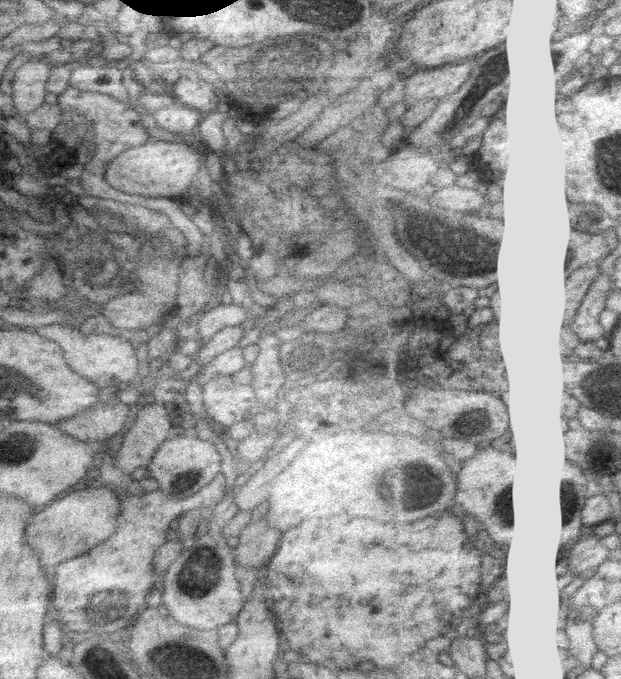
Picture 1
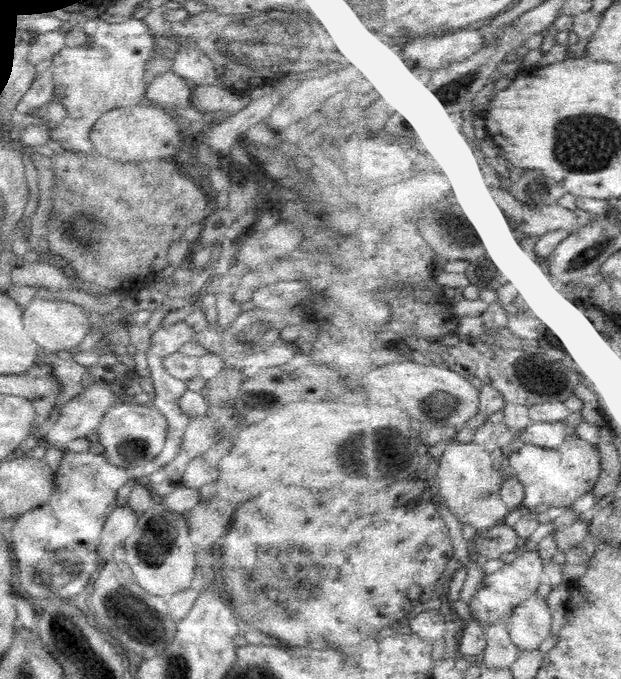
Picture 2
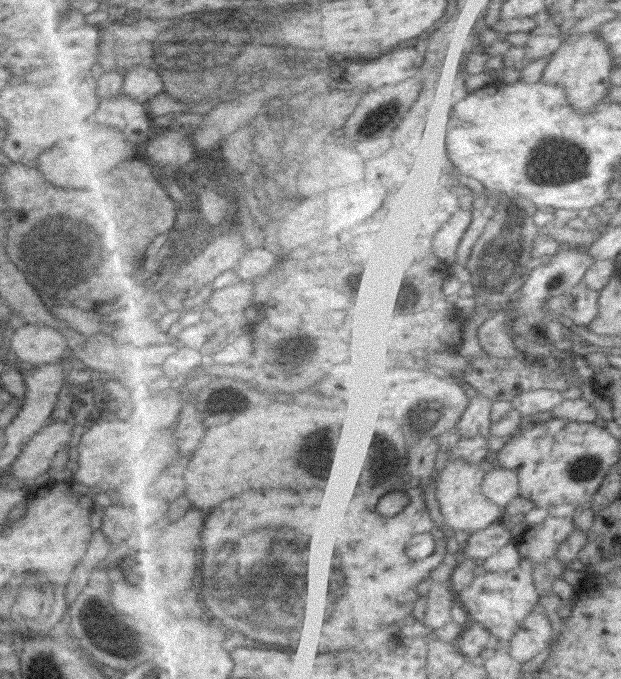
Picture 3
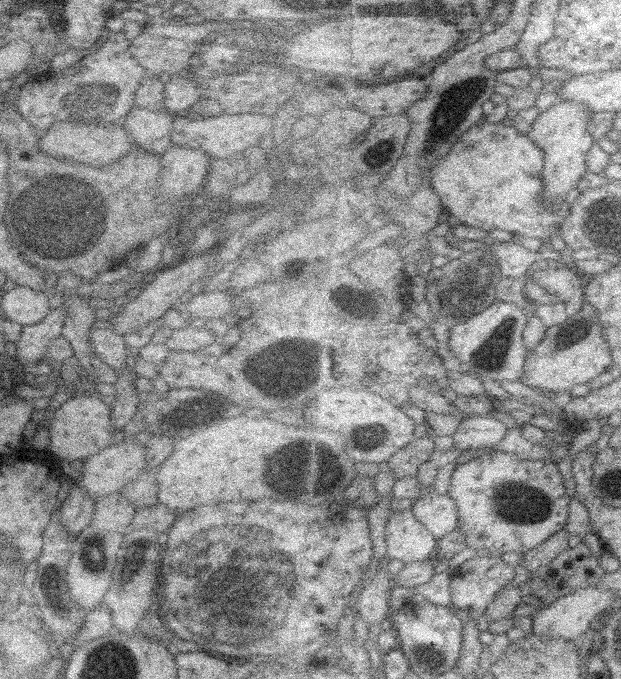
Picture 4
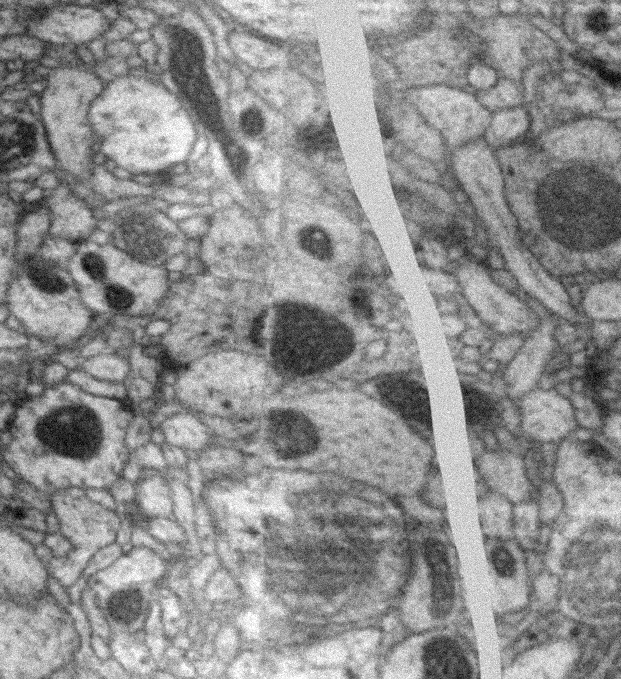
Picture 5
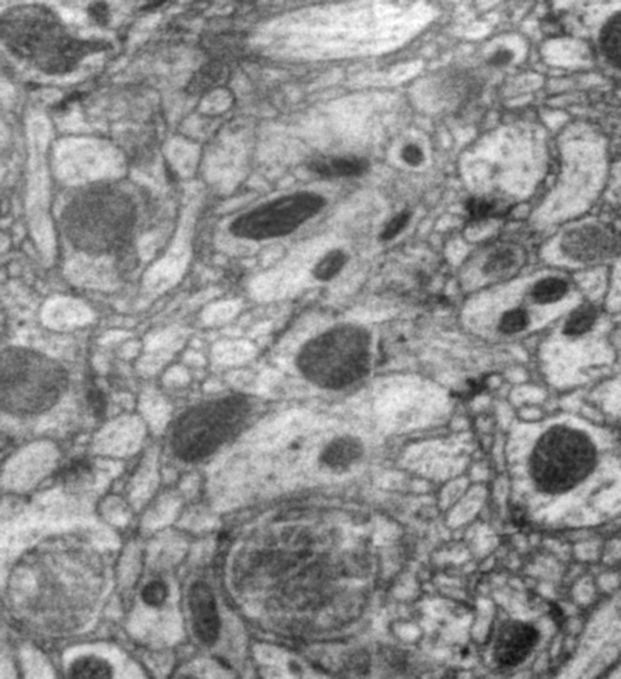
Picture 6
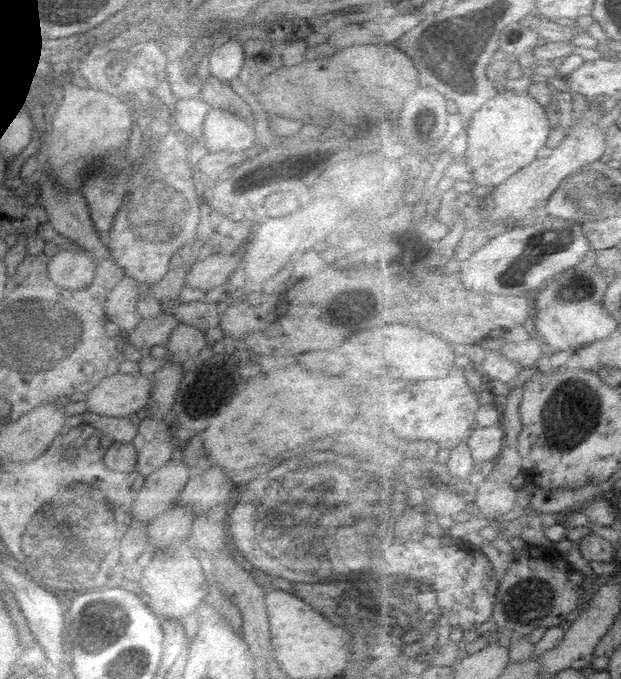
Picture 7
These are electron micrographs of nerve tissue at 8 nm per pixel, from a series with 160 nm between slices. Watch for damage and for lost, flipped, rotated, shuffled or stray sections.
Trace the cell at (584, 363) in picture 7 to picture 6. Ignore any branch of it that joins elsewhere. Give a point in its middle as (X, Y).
(620, 396)

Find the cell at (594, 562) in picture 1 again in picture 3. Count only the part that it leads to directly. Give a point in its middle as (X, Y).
(481, 545)

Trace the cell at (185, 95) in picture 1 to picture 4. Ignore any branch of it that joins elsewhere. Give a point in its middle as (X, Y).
(179, 93)

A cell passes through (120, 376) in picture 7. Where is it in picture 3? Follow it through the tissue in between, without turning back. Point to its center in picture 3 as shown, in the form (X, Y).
(108, 452)

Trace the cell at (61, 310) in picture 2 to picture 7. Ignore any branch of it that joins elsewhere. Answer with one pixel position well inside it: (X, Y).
(73, 271)

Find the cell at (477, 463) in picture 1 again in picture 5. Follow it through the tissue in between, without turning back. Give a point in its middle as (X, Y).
(153, 495)

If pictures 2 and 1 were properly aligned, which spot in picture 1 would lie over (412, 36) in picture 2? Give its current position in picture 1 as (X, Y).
(397, 79)

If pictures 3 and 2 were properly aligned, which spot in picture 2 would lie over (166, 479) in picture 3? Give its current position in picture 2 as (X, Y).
(191, 479)

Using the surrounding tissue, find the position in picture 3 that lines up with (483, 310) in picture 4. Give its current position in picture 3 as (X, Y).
(520, 280)

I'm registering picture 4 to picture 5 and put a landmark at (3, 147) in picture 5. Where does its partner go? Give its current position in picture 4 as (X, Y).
(612, 224)

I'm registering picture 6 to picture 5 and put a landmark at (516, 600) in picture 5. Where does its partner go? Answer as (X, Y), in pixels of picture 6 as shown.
(140, 614)

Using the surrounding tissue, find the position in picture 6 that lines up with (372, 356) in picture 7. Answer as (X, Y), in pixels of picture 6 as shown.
(360, 406)

